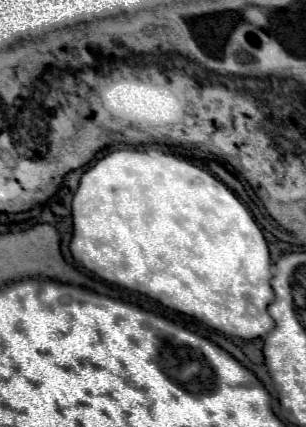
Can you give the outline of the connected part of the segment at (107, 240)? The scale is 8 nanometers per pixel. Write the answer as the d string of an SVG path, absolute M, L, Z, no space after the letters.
M126 145L122 149L107 153L94 163L94 167L90 167L80 177L80 185L72 199L72 223L74 223L74 233L72 233L72 241L70 241L70 253L72 253L74 261L80 263L84 269L92 271L94 275L106 279L108 283L142 293L142 295L162 303L168 309L190 315L194 319L206 323L208 327L222 331L226 335L232 335L232 337L252 341L252 339L264 337L266 333L270 333L274 329L274 319L266 311L266 307L274 299L274 291L270 287L272 273L270 273L270 253L268 253L266 239L257 222L237 195L212 172L196 166L191 160L166 152L157 145Z

